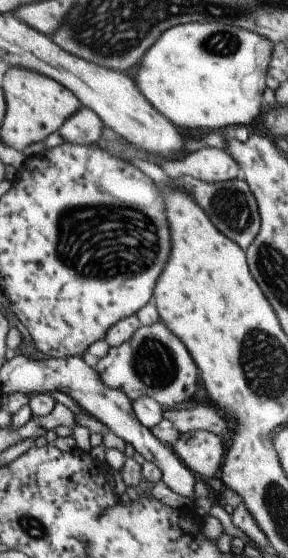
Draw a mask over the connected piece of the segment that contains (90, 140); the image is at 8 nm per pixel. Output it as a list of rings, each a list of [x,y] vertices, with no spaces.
[[[81,106],[79,111],[70,115],[58,134],[64,142],[88,146],[96,143],[101,135],[102,121],[88,107]]]

